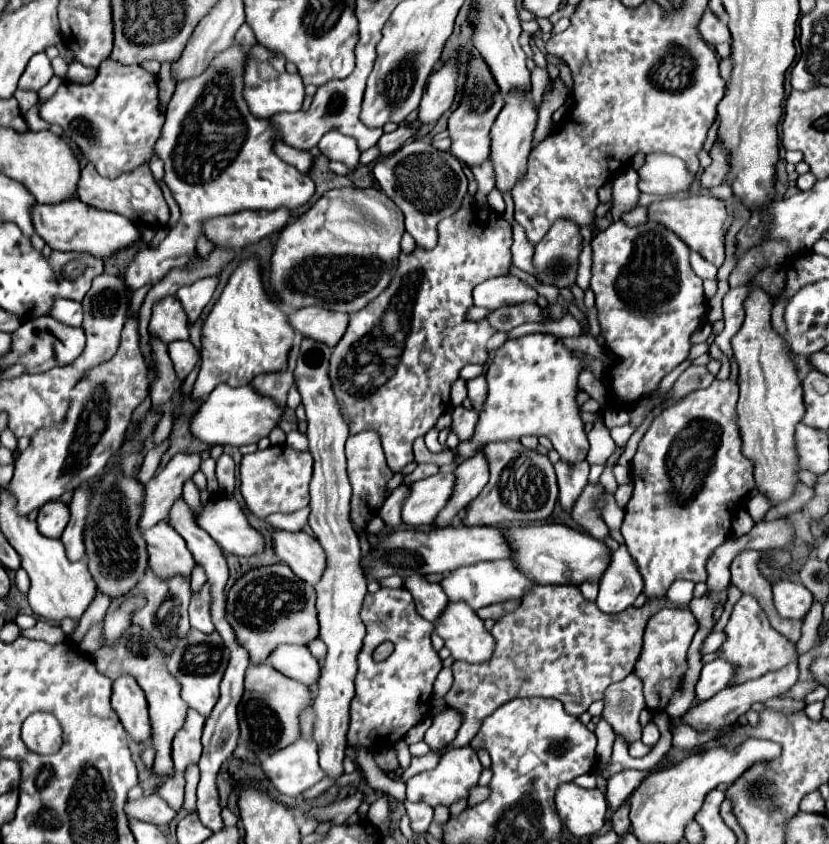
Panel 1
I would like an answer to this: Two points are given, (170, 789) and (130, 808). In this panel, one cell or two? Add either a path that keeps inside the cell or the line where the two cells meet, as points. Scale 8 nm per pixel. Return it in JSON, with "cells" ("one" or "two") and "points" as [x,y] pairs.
{"cells":"two","points":[[154,793],[163,798],[173,810],[178,811]]}

